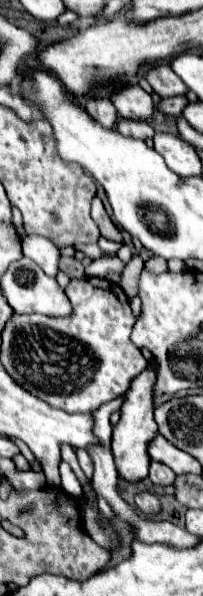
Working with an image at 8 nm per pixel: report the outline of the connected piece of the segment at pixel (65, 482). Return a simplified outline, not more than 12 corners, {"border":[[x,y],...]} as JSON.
{"border":[[60,462],[62,488],[80,496],[80,482],[68,463]]}

